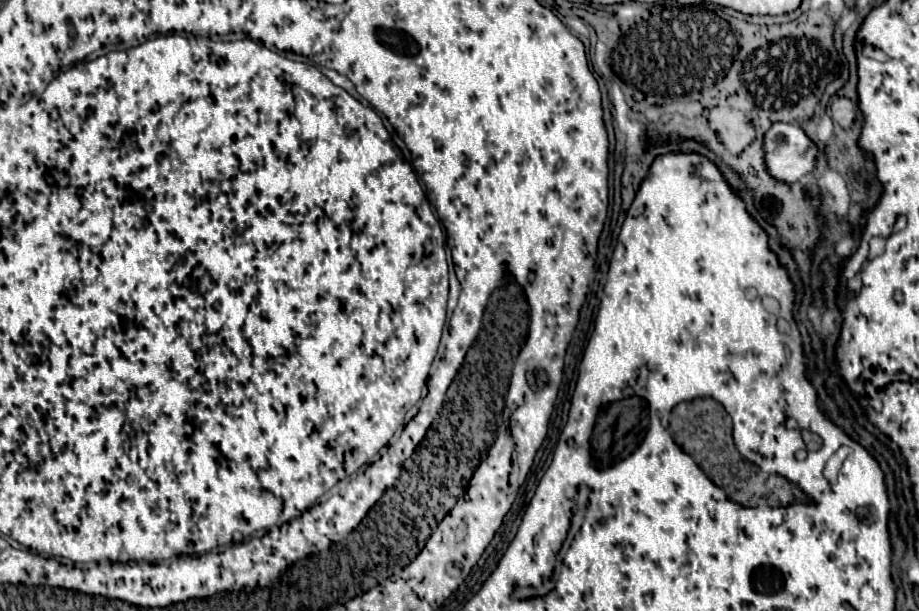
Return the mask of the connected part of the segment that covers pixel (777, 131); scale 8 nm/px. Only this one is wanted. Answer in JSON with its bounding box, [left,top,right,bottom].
[765,123,817,183]

